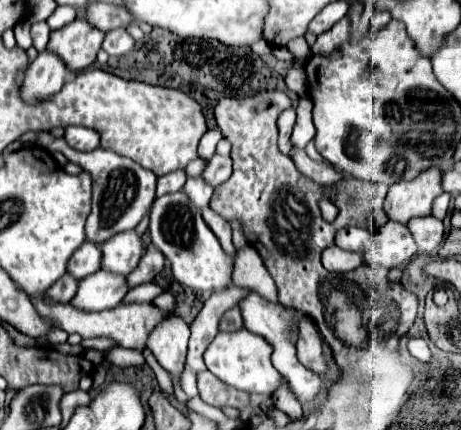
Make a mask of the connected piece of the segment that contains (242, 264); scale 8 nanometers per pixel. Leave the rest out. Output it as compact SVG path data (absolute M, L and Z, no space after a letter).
M242 247L242 249L238 249L236 259L234 259L232 283L238 285L238 287L248 287L248 289L260 293L270 303L280 305L276 283L270 277L268 269L264 267L258 251L254 251L254 247Z

